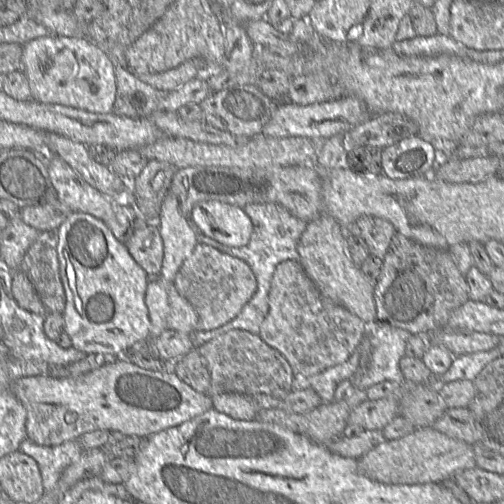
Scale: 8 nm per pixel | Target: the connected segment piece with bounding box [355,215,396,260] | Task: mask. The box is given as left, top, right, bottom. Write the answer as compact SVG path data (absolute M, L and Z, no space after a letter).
M361 216L356 221L370 254L383 260L396 229L388 220L376 216Z

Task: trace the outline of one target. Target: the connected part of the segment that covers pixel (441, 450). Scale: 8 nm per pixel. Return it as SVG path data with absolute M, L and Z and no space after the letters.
M433 427L415 429L402 438L378 441L358 459L358 471L369 479L391 485L441 483L457 472L476 467L474 446L451 438Z

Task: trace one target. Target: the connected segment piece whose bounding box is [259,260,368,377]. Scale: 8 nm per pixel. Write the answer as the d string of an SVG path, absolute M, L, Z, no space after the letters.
M285 260L276 266L268 299L269 310L259 336L286 358L295 375L309 377L344 363L367 334L368 325L323 296L299 261Z

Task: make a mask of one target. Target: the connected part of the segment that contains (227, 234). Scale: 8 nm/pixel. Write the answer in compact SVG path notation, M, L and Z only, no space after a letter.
M217 200L196 203L191 220L202 233L231 247L246 245L253 232L252 221L242 207Z

